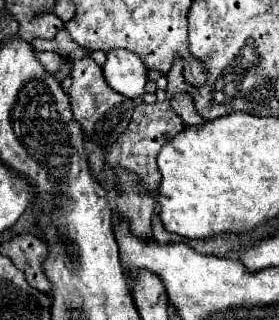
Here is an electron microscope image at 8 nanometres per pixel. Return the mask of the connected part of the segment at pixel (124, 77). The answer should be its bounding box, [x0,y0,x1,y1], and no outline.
[102,49,148,99]

